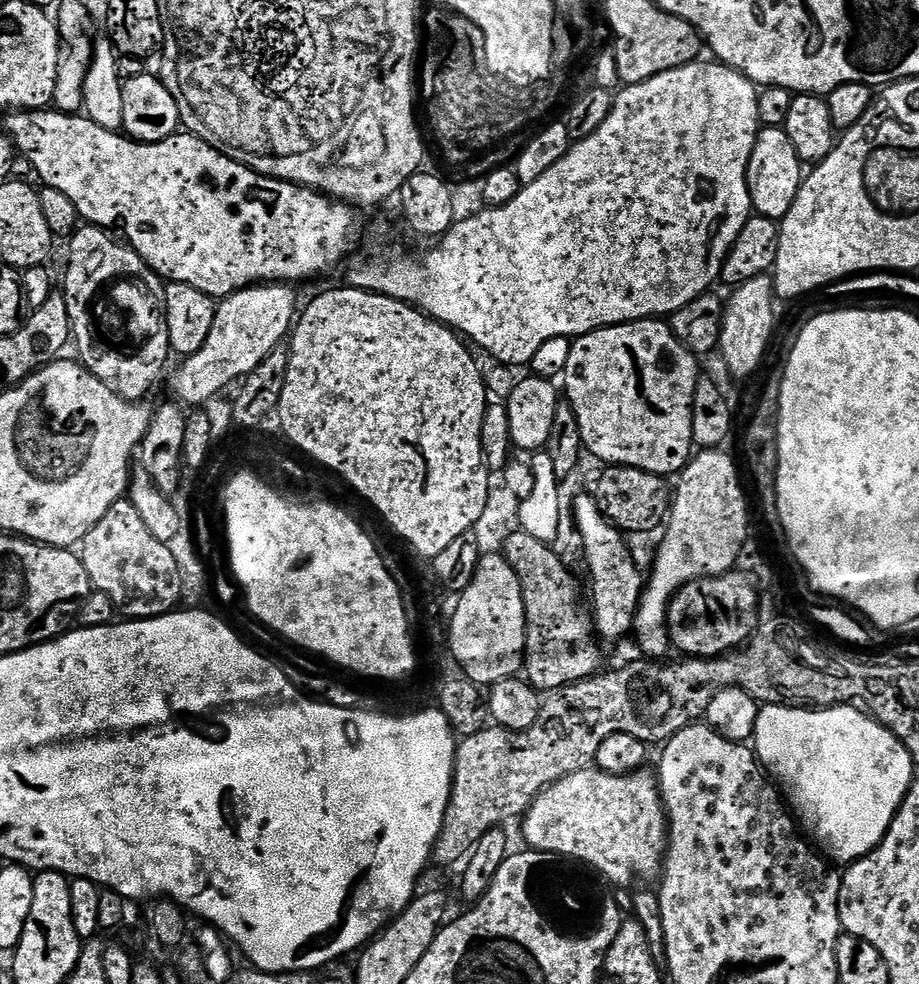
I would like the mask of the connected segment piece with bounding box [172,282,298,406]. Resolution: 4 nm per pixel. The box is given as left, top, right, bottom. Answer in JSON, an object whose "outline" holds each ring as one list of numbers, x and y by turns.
{"outline":[[261,282,223,297,216,305,210,338,202,342,202,350,183,357,180,369,172,376,172,392,181,405,204,406,219,397,227,384,241,381,270,354,281,347,289,335,297,315,295,287,284,282]]}

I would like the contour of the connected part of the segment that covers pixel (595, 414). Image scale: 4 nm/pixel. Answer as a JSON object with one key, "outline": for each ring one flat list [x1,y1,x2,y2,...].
{"outline":[[649,318,646,320,631,320,629,324,615,324,609,328,599,328,585,336,577,336,572,340,570,358,566,361,564,375,562,377,562,392,566,397,566,403,574,410,574,418,578,418,578,430,580,431,580,443,583,451,592,456,597,456,608,466,623,466,625,468,641,468,652,472,656,476,665,478,673,474,679,474,688,461,694,455,692,443,692,403,694,402,694,390,698,373,696,373,697,357,672,332,671,327,663,319]]}

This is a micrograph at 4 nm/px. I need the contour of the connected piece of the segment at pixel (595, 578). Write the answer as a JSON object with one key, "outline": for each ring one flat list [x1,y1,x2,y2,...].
{"outline":[[595,495,580,496,572,504,572,516,576,519,576,532,580,535,580,544,584,547,584,560,588,563,588,576,592,579,592,608,590,604,590,615,594,621,594,632,601,641,620,640,624,635,633,631,636,622,636,609,640,603,642,591,642,576,628,553,628,544,625,533,616,528,598,510,598,502]]}

